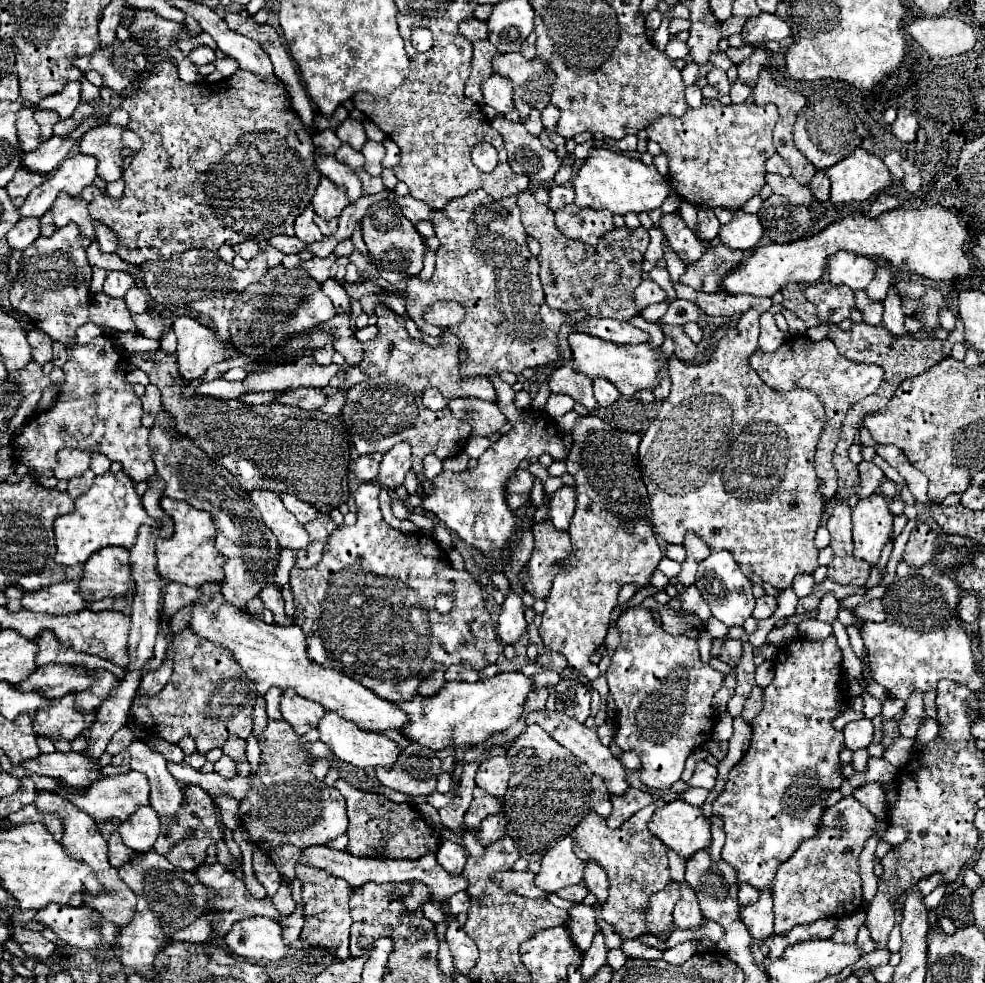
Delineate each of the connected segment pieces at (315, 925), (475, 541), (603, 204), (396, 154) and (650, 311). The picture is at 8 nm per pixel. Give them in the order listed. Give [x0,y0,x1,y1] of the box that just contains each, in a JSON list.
[[296,867,352,959],[422,371,568,563],[574,147,670,215],[382,137,400,169],[642,301,668,323]]

